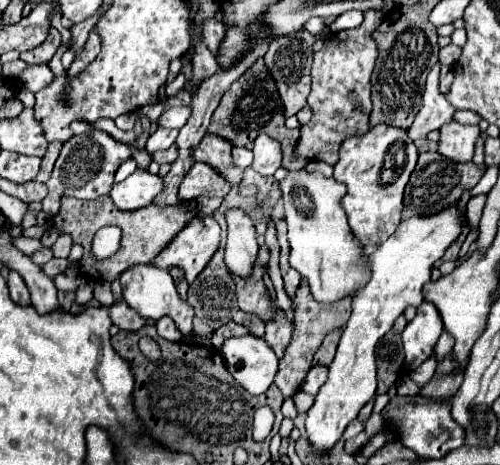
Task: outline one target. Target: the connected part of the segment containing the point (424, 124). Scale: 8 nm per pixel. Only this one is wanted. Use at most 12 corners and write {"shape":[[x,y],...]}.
{"shape":[[436,63],[428,73],[422,109],[408,137],[426,135],[452,121],[454,107],[438,91]]}

